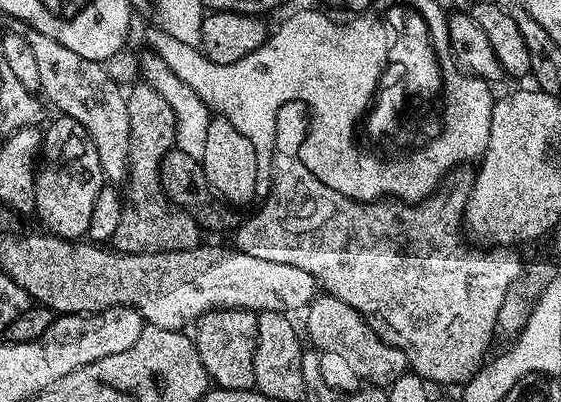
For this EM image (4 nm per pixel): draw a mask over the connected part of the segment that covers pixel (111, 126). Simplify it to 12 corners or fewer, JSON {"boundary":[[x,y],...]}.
{"boundary":[[25,28],[39,92],[127,182],[130,111],[101,62]]}

